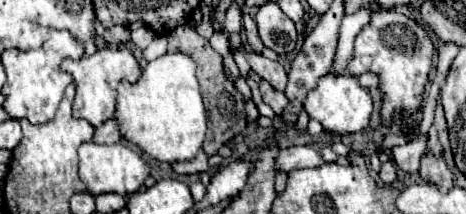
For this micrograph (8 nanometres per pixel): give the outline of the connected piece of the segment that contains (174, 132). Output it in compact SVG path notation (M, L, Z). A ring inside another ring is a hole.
M167 53L155 61L149 61L137 83L125 83L119 87L115 121L121 125L121 137L133 145L139 145L157 161L191 161L199 153L207 131L195 69L197 65L189 55Z

